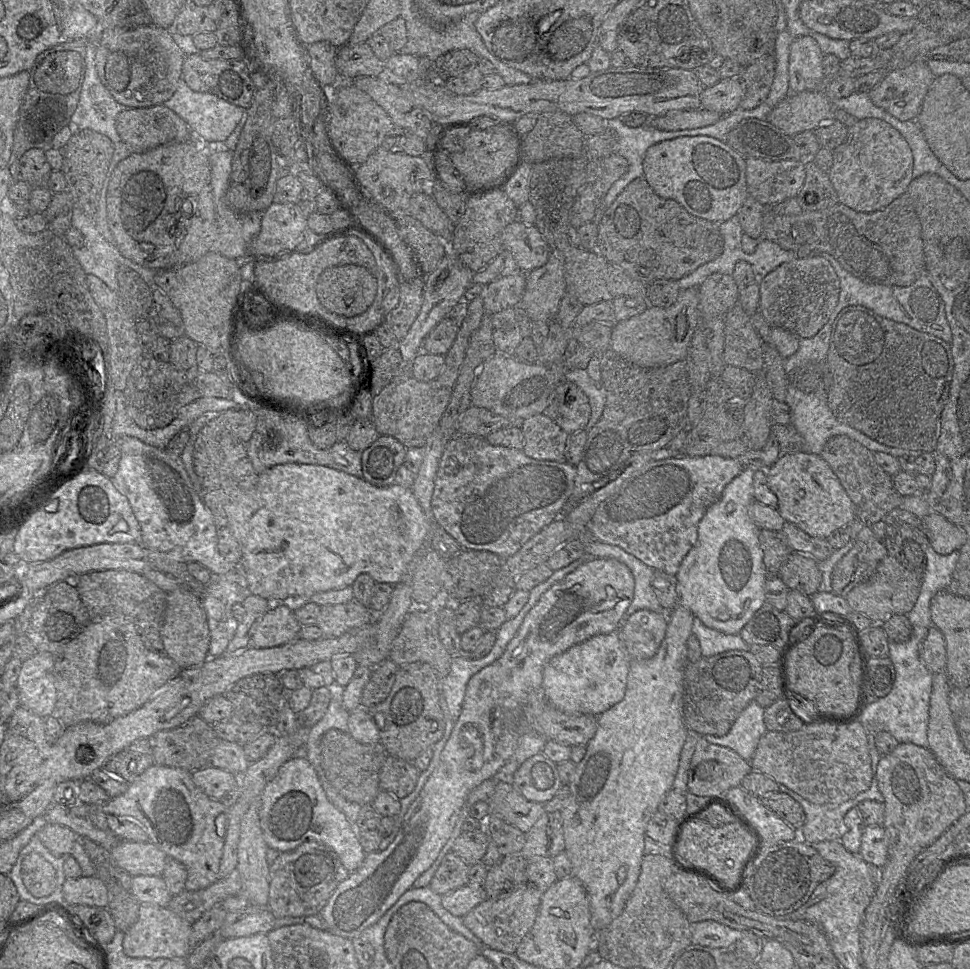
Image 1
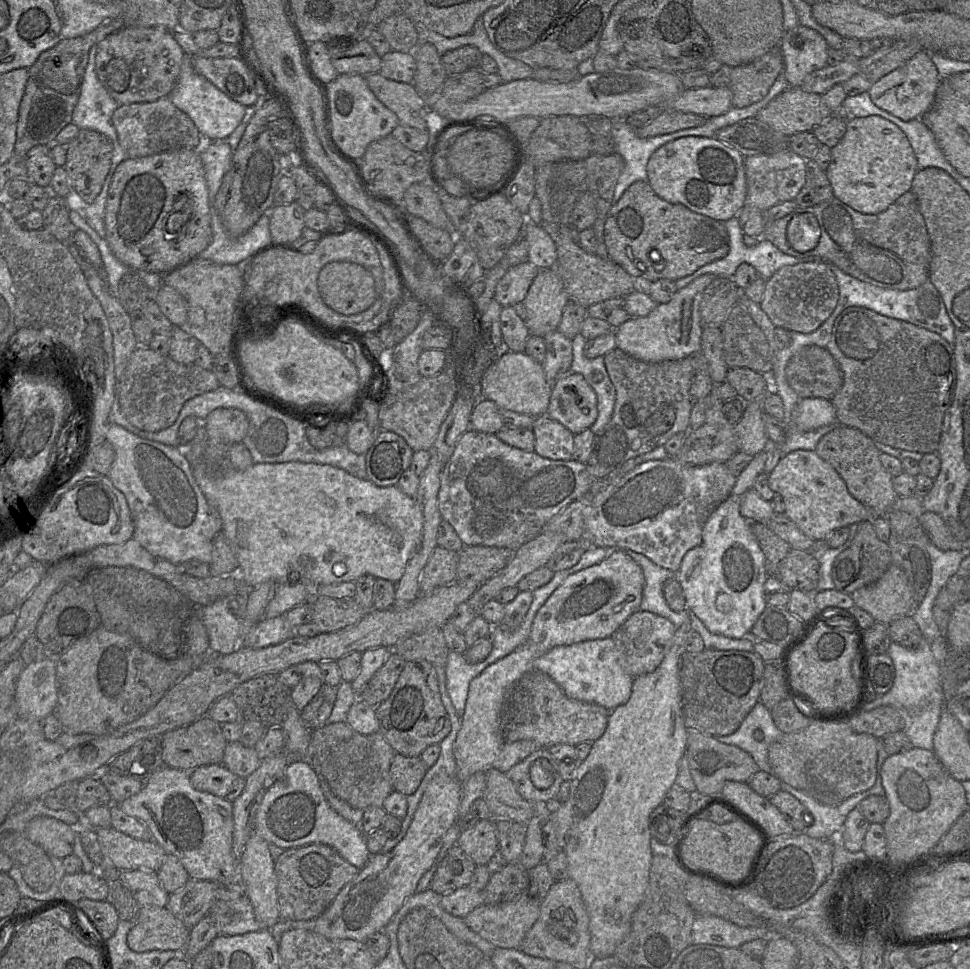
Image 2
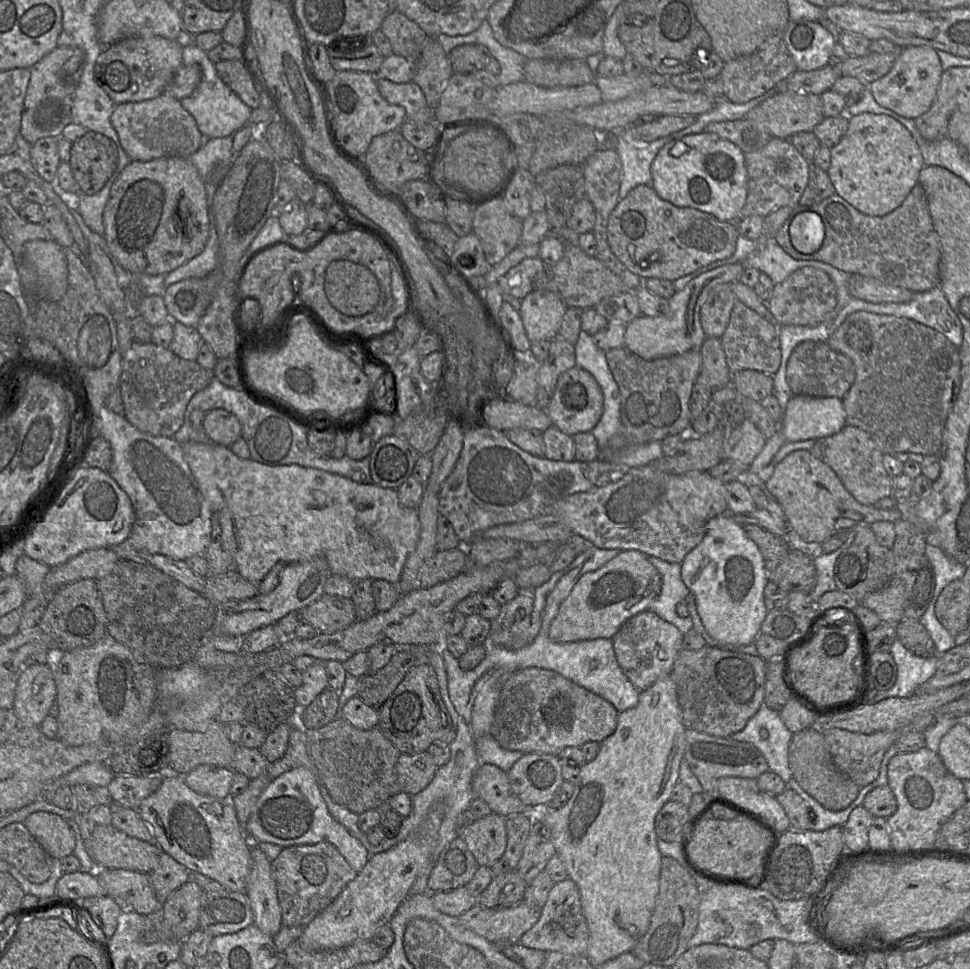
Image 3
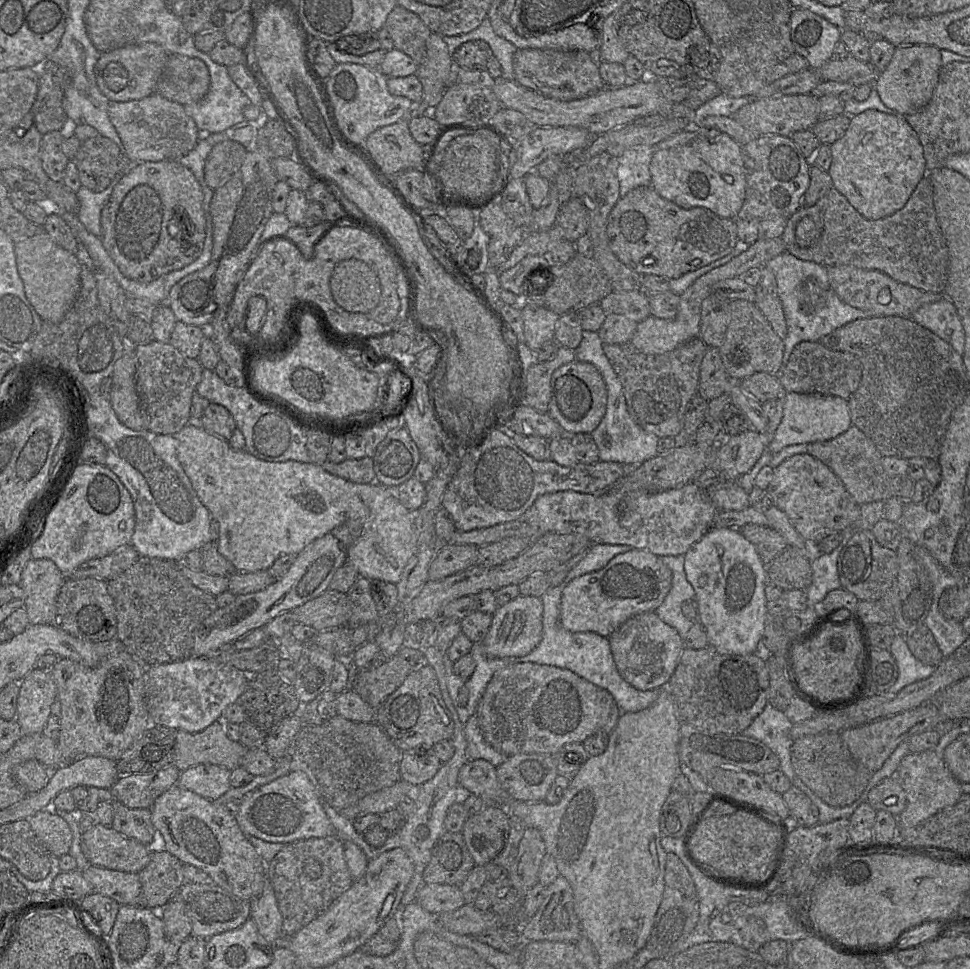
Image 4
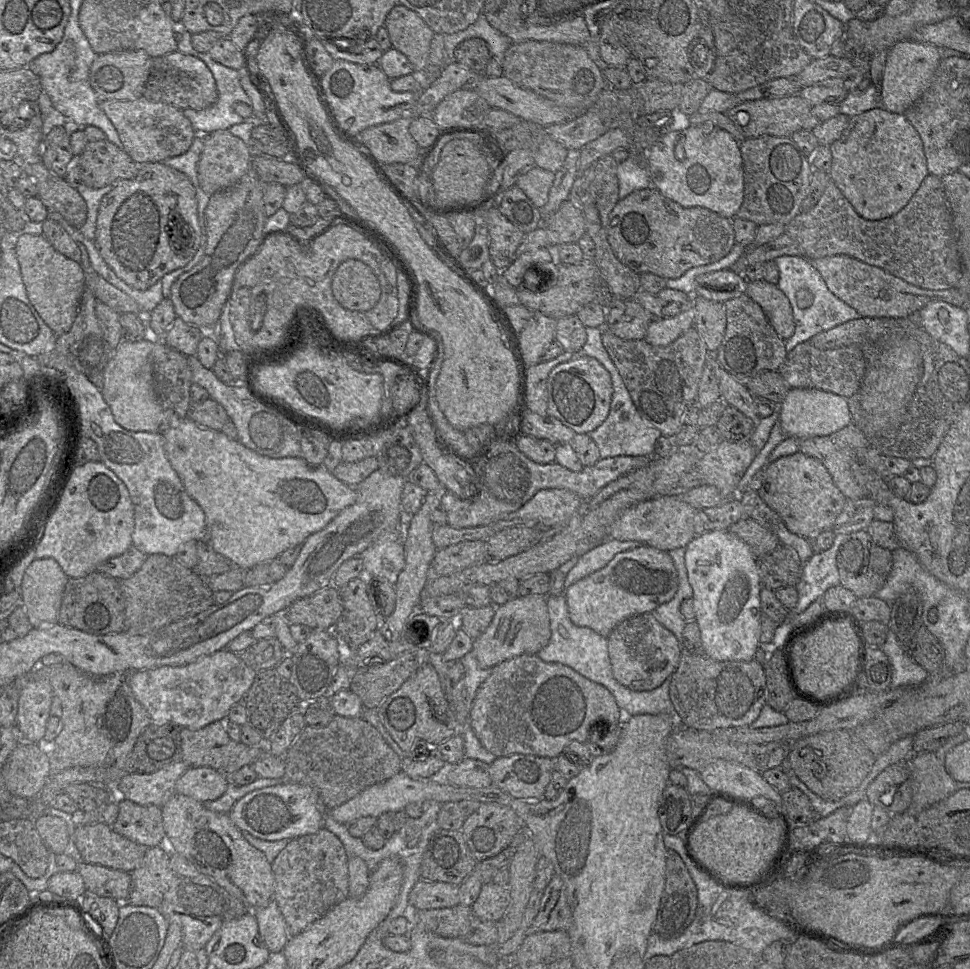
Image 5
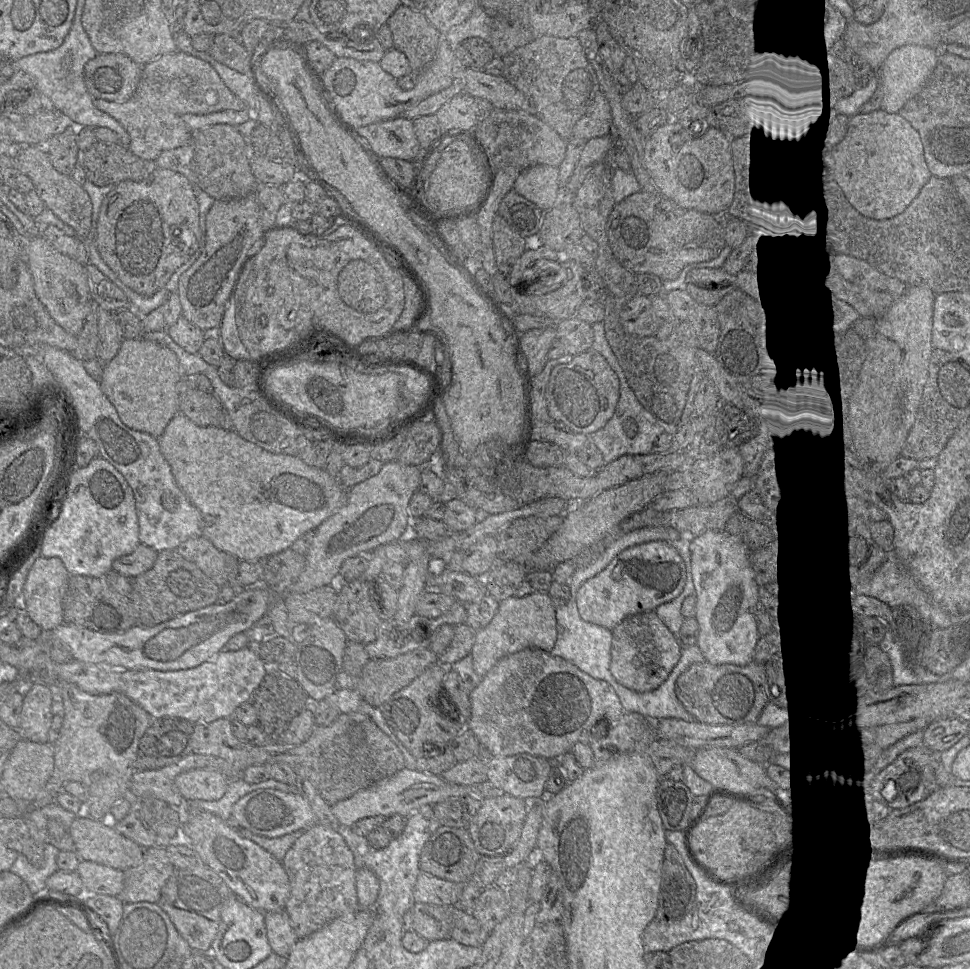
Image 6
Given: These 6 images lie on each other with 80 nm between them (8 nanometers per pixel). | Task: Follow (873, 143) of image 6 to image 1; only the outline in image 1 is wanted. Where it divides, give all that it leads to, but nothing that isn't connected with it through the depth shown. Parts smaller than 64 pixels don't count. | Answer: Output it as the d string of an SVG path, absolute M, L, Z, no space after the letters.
M878 118L861 119L847 128L845 140L832 151L833 163L828 171L828 177L837 194L838 202L859 212L881 210L905 193L913 179L913 154L911 148L897 129Z

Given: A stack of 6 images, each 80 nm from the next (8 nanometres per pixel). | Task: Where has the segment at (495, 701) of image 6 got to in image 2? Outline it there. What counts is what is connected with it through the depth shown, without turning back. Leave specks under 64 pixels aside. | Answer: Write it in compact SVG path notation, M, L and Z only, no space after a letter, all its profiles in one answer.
M532 669L508 692L502 715L502 737L505 742L532 740L539 748L593 743L604 734L610 711L598 704L569 698L550 676Z

